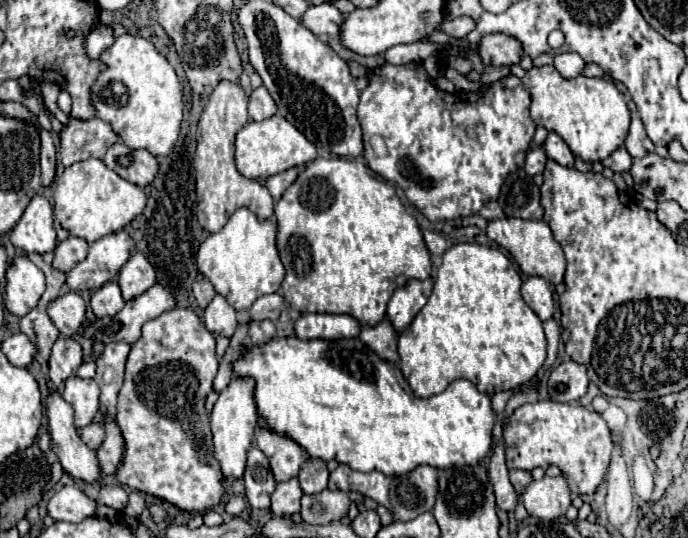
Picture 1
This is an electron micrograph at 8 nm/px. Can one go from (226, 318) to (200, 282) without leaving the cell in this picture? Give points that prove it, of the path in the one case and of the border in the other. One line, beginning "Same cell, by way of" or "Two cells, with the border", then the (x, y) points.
Two cells, with the border (201, 312), (203, 312), (208, 307), (208, 304), (210, 304), (210, 302), (212, 302), (212, 300), (214, 299), (214, 296), (217, 295)

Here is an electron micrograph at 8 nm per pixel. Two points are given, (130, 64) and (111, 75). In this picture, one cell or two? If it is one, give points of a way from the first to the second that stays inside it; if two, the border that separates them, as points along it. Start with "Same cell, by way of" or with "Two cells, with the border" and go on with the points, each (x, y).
Same cell, by way of (120, 68)

